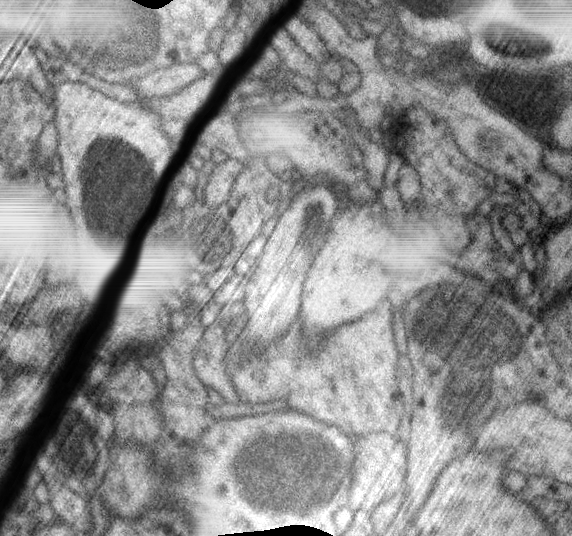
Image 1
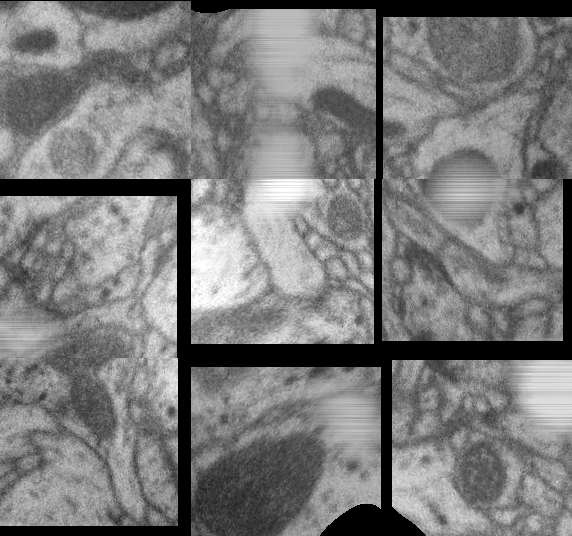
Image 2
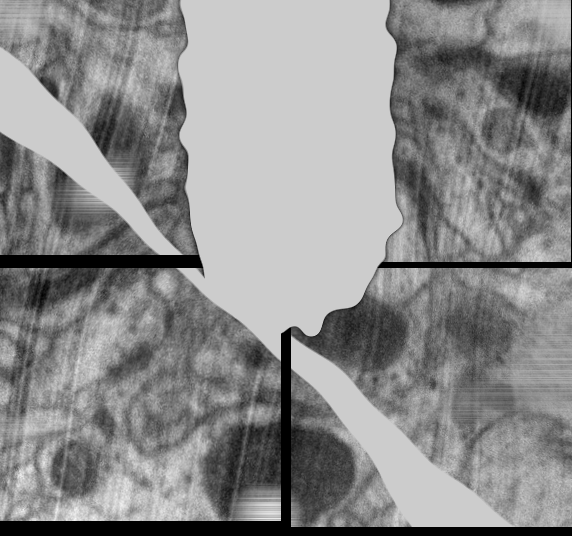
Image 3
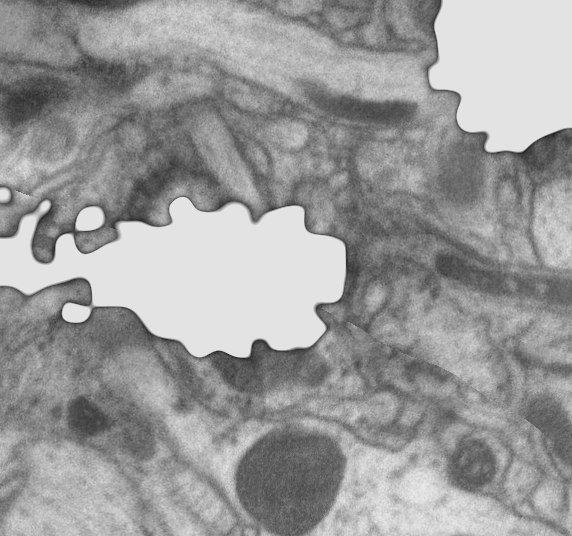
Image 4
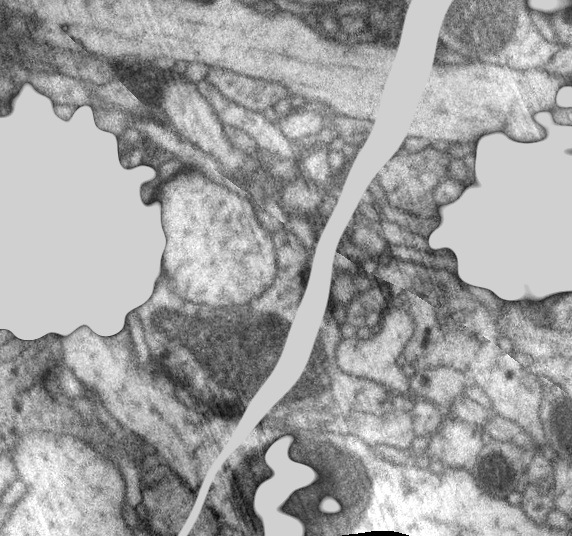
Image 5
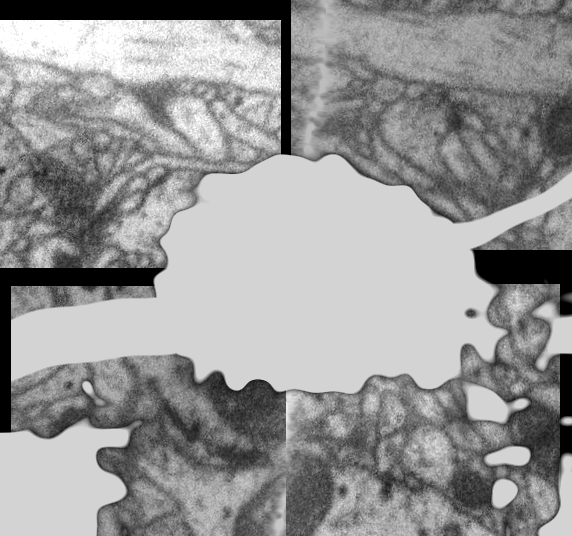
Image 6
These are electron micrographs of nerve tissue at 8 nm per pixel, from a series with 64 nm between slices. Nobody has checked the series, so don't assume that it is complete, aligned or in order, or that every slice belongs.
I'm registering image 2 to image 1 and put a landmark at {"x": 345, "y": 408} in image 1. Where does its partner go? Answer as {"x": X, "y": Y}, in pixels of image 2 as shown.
{"x": 202, "y": 434}

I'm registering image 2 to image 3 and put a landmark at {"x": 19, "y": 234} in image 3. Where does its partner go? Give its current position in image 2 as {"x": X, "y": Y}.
{"x": 521, "y": 225}

